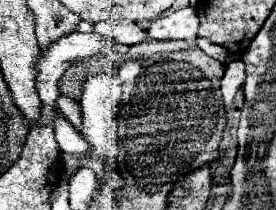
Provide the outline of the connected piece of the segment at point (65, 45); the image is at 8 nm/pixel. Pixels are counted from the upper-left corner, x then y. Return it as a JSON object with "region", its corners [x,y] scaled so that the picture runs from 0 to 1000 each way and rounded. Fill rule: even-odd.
{"region":[[[254,157],[196,195],[138,281],[138,367],[130,433],[145,481],[203,529],[203,481],[217,452],[210,376],[225,348],[283,281],[319,281],[370,252],[391,214],[391,186],[355,157]]]}

